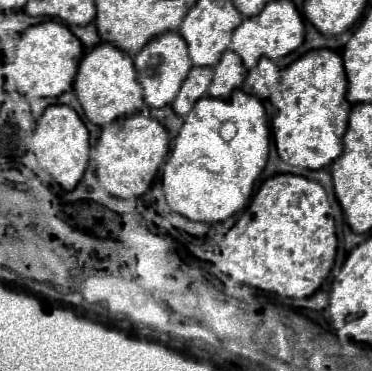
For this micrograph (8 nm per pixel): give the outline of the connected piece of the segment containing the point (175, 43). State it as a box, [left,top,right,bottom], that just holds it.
[133,31,191,107]

